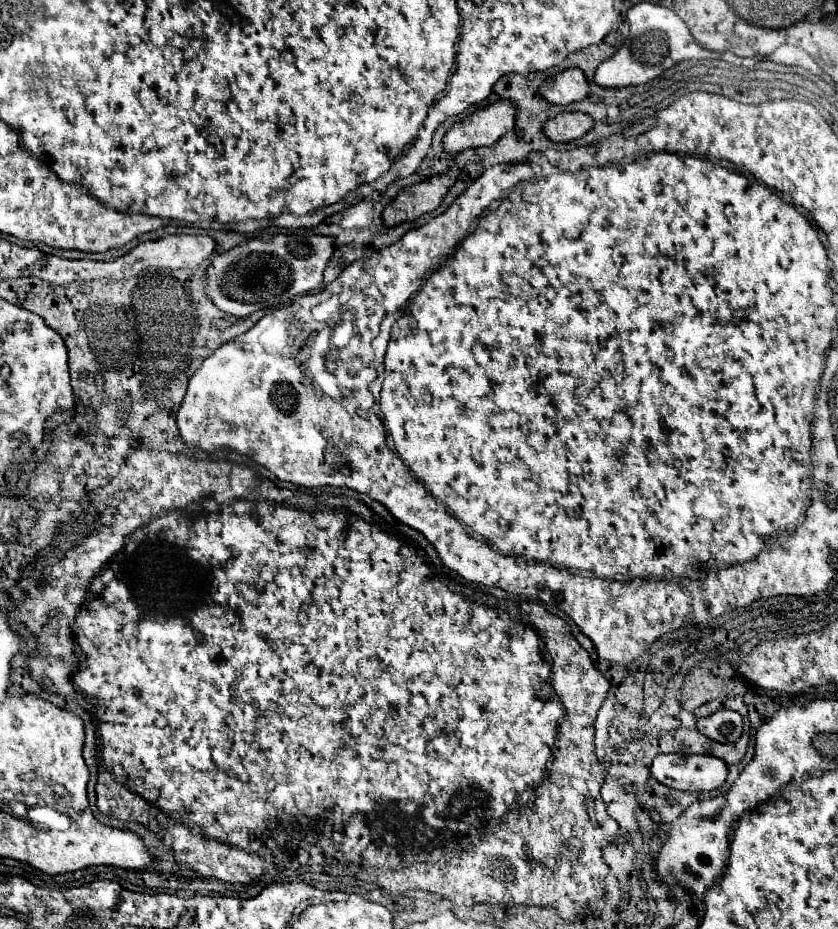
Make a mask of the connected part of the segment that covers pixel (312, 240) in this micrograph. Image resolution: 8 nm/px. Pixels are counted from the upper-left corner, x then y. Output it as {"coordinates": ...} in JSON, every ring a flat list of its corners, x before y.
{"coordinates":[[265,233,221,255,207,269,207,297,225,313,247,317,257,309,281,305,295,295,321,287,323,271,333,253,333,237]]}

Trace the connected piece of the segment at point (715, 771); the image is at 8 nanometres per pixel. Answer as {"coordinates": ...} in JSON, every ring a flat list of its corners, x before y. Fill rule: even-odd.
{"coordinates":[[657,755,651,763,653,777,681,791,713,791,727,779,727,763,713,755]]}

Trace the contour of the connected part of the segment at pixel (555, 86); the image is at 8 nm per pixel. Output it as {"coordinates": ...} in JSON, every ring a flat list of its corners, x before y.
{"coordinates":[[565,69,553,79,543,81,543,85,539,87,539,93,549,103,569,105,569,103,575,103,587,97,589,83,581,69]]}

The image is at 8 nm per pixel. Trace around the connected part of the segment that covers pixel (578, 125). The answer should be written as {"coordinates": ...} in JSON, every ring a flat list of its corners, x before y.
{"coordinates":[[559,113,545,123,545,135,557,143,575,141,581,139,593,127,593,123,595,121,585,113]]}

